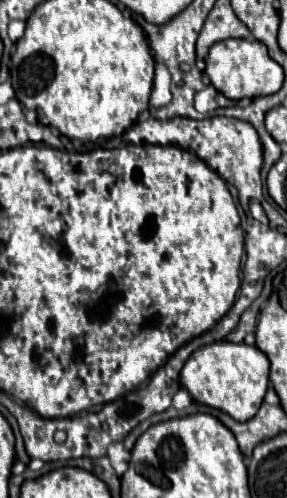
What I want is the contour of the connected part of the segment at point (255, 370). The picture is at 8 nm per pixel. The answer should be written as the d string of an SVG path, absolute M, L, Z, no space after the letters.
M217 341L195 351L181 369L181 385L195 401L229 413L235 421L247 421L263 403L269 387L269 359L255 345Z

